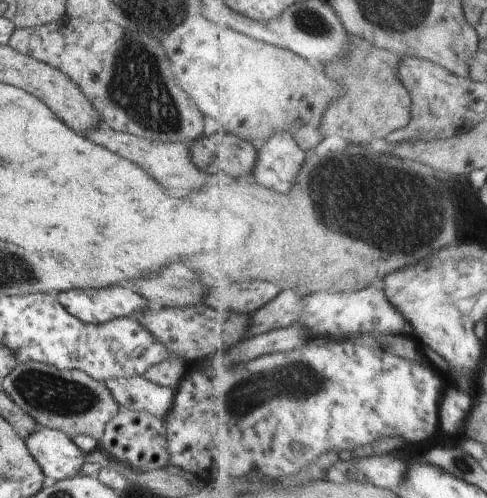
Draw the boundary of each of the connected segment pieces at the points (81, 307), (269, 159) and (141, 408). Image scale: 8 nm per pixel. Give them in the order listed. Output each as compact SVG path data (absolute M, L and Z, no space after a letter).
M130 286L72 289L56 294L58 304L84 324L103 325L122 317L135 317L146 310L142 297Z
M285 131L273 134L258 146L258 163L252 178L261 187L290 192L308 162L308 152L295 142L293 132Z
M143 378L112 379L103 383L112 400L123 409L151 414L157 419L165 419L173 405L174 392L167 386L159 386Z

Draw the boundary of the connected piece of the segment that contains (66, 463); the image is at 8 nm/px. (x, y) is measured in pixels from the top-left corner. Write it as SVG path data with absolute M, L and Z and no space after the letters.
M36 424L24 444L42 474L55 481L79 475L81 466L85 464L85 454L63 432L54 429L42 428Z

